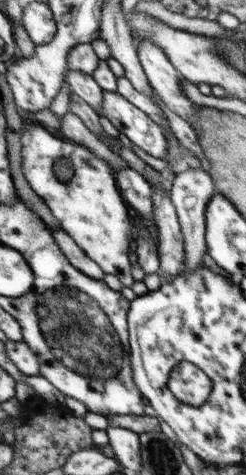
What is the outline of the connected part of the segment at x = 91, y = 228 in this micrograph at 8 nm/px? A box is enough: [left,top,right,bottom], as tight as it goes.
[21,120,134,286]

